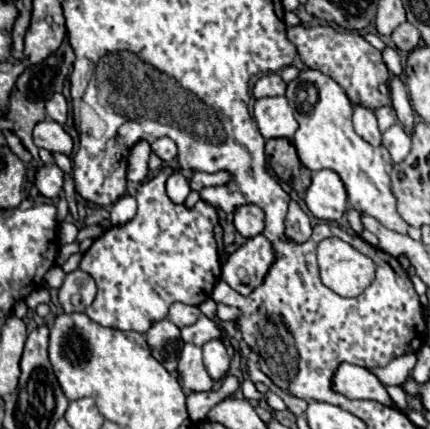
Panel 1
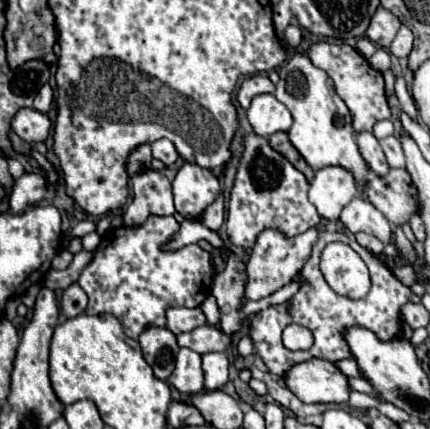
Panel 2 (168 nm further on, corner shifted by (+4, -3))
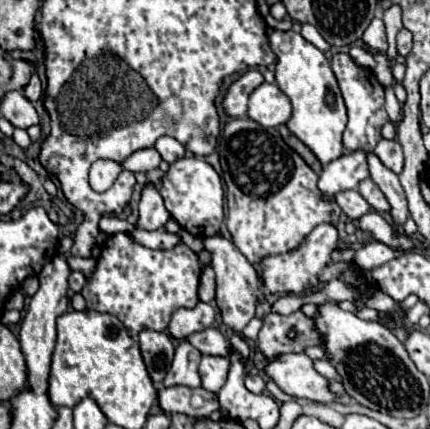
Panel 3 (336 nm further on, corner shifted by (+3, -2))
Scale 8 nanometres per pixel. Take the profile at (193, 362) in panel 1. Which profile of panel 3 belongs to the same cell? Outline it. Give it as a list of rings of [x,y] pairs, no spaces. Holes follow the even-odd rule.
[[[179,341],[175,349],[175,359],[173,365],[163,379],[165,387],[173,385],[187,385],[187,387],[201,387],[201,377],[199,377],[199,361],[201,353],[189,343],[189,341]]]

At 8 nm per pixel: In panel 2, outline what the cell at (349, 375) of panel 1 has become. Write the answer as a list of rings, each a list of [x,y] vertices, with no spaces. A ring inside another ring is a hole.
[[[312,358],[294,364],[284,374],[286,388],[306,404],[316,402],[348,402],[346,376],[328,360]]]

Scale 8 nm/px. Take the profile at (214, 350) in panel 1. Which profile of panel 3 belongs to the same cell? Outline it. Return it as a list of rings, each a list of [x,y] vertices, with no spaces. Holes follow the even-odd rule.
[[[203,355],[201,365],[199,365],[203,389],[217,393],[227,379],[229,373],[229,359],[227,357],[213,357],[213,355]]]

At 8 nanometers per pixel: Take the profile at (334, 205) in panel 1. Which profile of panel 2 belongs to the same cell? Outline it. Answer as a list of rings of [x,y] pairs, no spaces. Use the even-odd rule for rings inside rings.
[[[326,166],[316,172],[308,198],[322,218],[338,220],[342,208],[358,194],[352,172],[342,166]]]

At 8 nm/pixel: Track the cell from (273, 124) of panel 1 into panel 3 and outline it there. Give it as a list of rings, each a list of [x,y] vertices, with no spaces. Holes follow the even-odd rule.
[[[263,83],[251,93],[247,115],[263,127],[279,127],[291,119],[291,103],[277,85]]]

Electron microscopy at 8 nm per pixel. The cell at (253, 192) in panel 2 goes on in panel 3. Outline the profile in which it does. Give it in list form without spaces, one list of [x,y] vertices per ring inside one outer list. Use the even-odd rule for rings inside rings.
[[[233,119],[233,121],[229,121],[229,123],[225,125],[225,129],[221,131],[217,149],[219,149],[219,155],[221,155],[223,179],[225,179],[225,185],[227,185],[227,205],[229,205],[229,211],[227,211],[227,221],[225,221],[225,223],[227,223],[227,229],[229,229],[229,233],[231,233],[231,237],[233,237],[233,243],[237,245],[237,249],[239,249],[253,265],[259,265],[259,261],[261,261],[265,255],[277,255],[277,253],[285,253],[285,251],[295,249],[295,247],[305,239],[305,235],[309,235],[309,233],[311,233],[317,225],[321,225],[321,223],[337,225],[339,215],[341,215],[341,209],[337,207],[337,203],[333,203],[333,201],[323,201],[323,199],[321,199],[321,195],[319,195],[319,191],[317,191],[317,179],[319,179],[317,173],[315,173],[293,149],[289,149],[289,147],[285,145],[285,141],[281,139],[281,135],[279,135],[277,129],[267,129],[267,127],[263,127],[263,125],[259,125],[259,123],[251,121],[251,119]]]

